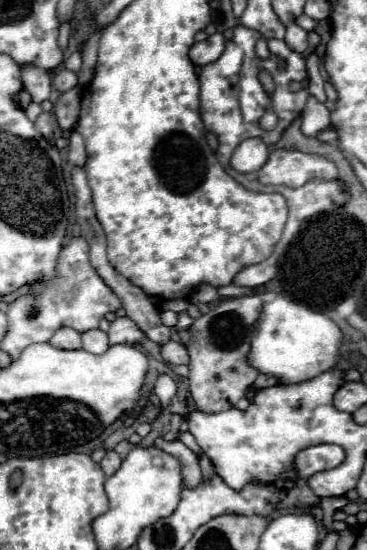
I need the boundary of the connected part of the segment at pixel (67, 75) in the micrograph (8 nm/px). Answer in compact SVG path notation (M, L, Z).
M59 69L55 79L53 79L53 87L59 91L59 93L65 93L69 91L71 87L77 85L77 75L73 71L67 71L67 69Z

